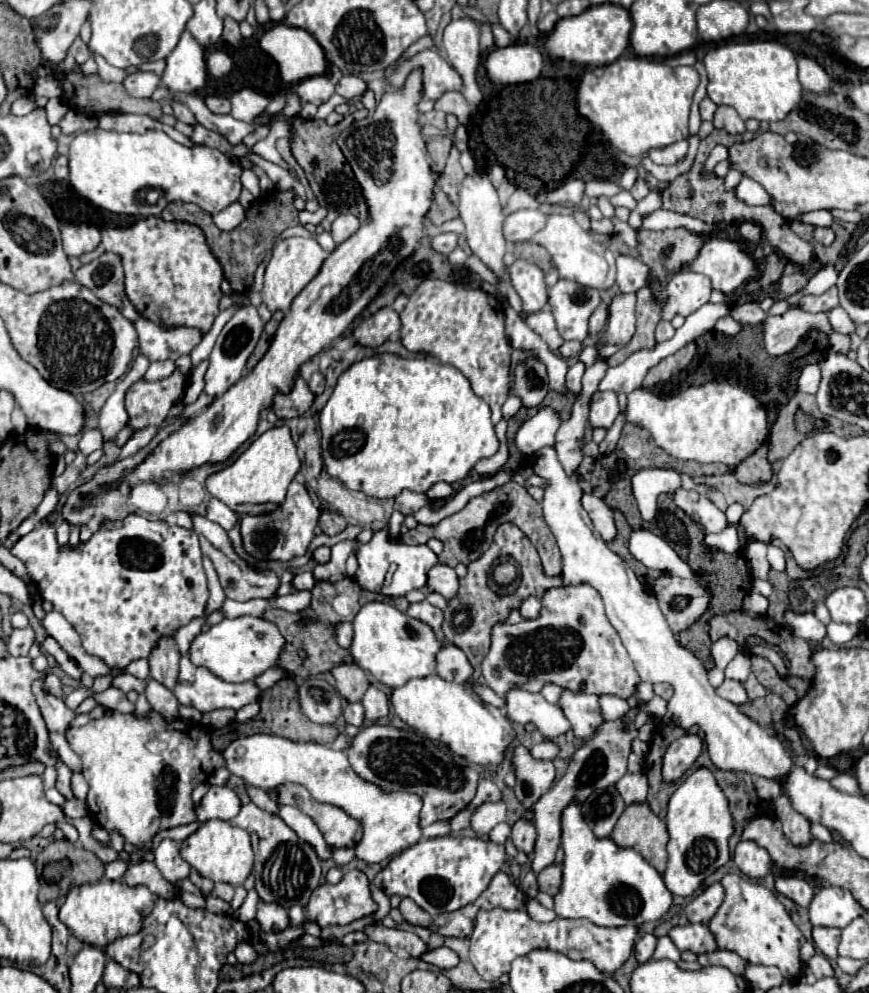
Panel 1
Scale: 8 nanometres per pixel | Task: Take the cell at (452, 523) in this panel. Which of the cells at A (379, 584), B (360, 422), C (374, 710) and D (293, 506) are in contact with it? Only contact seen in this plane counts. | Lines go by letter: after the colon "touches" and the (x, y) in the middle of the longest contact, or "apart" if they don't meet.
A: touches (410, 544)
B: apart
C: apart
D: apart

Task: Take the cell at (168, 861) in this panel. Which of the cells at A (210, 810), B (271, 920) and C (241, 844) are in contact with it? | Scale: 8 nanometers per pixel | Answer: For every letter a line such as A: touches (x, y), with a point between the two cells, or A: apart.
A: apart
B: apart
C: touches (183, 857)

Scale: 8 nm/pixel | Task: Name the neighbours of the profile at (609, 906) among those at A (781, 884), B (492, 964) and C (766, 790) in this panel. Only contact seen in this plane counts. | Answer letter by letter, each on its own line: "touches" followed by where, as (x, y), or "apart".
A: apart
B: touches (598, 925)
C: apart

